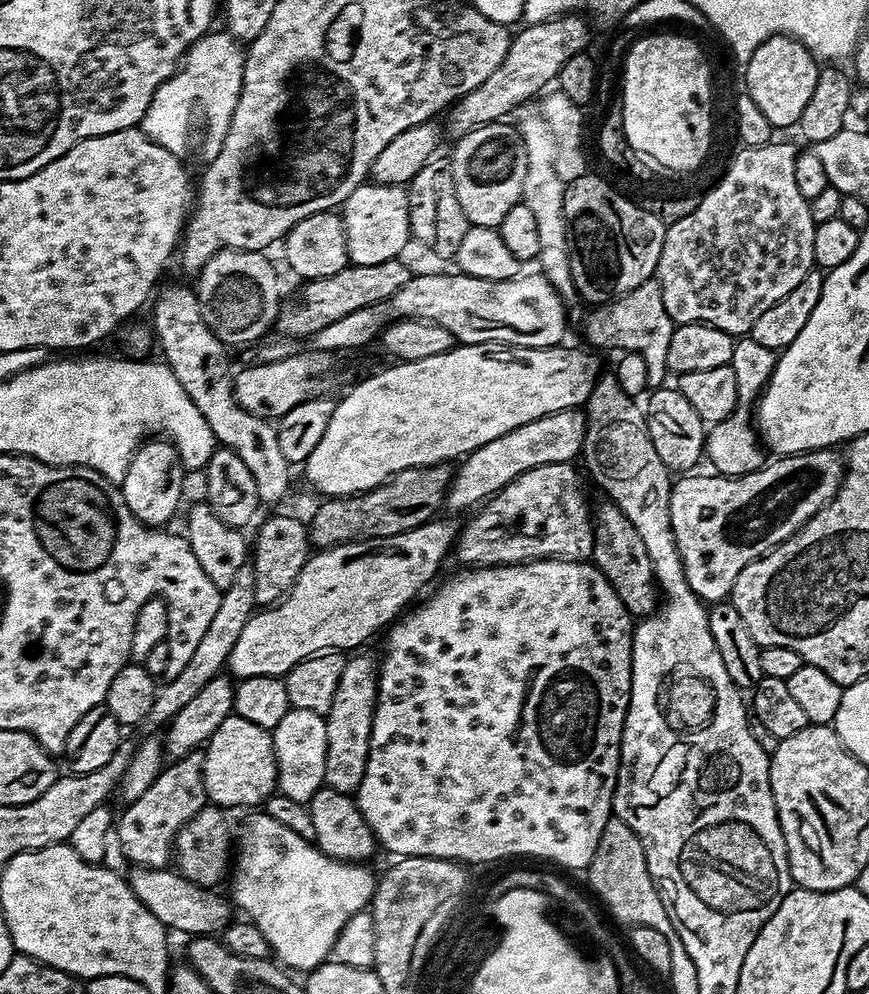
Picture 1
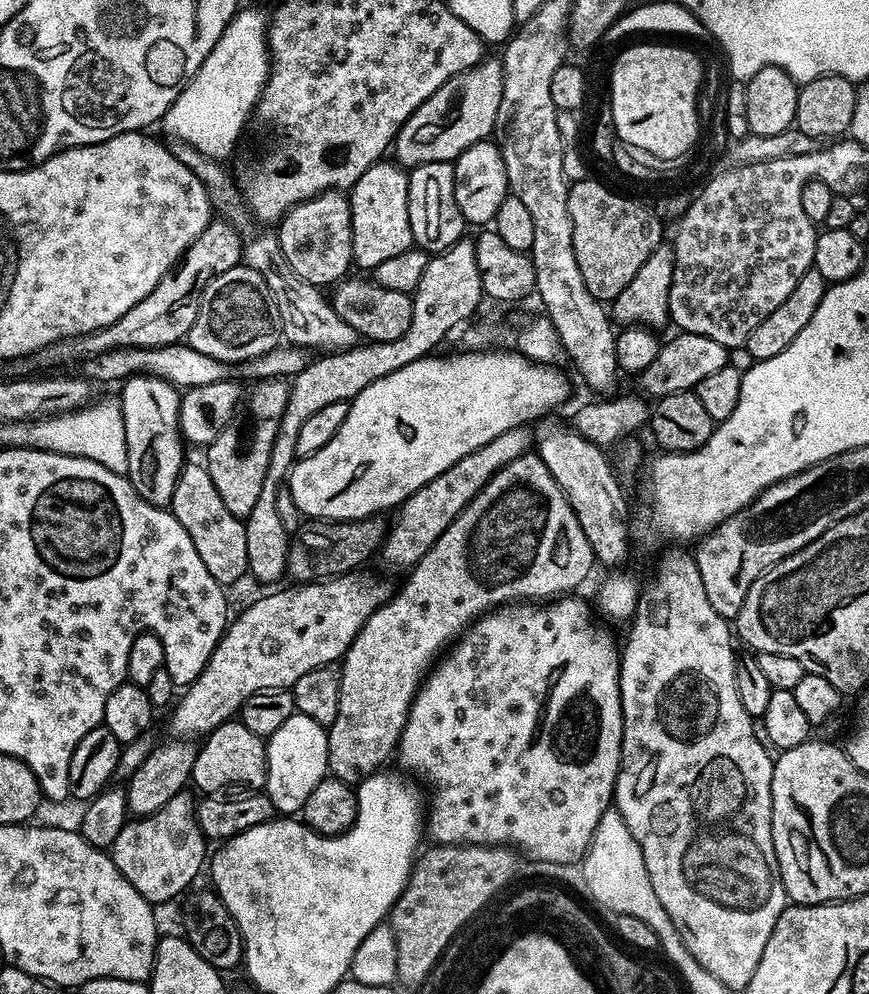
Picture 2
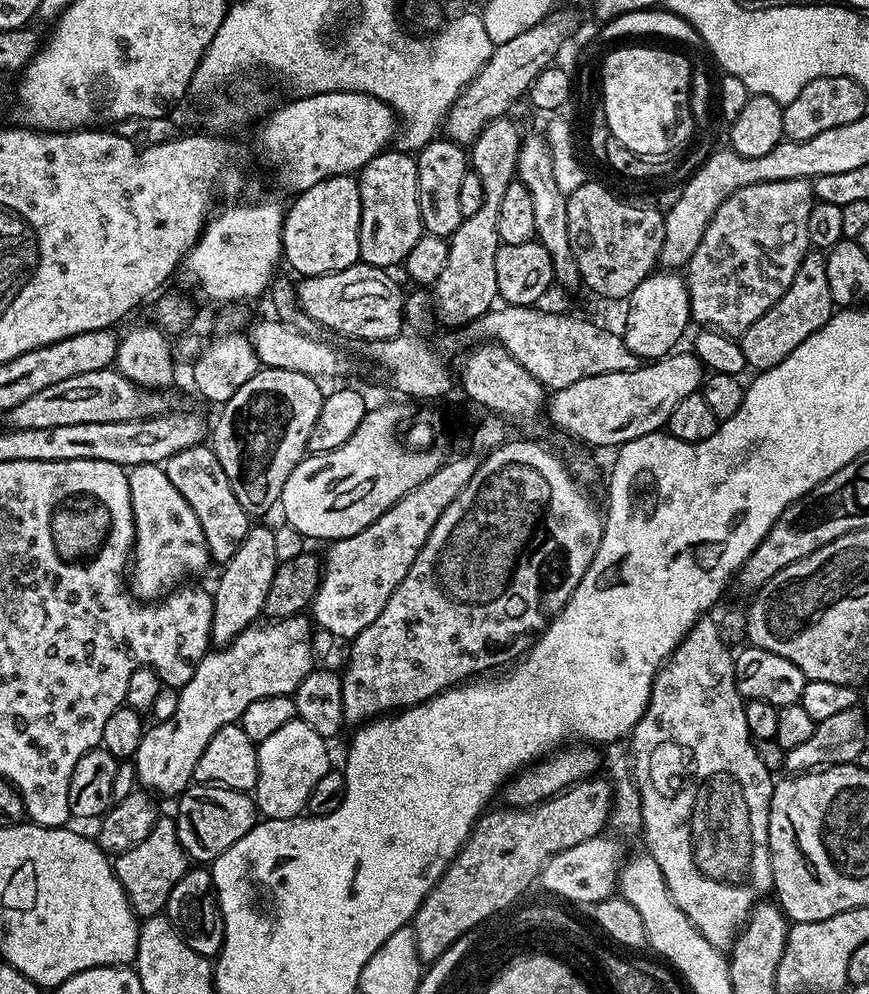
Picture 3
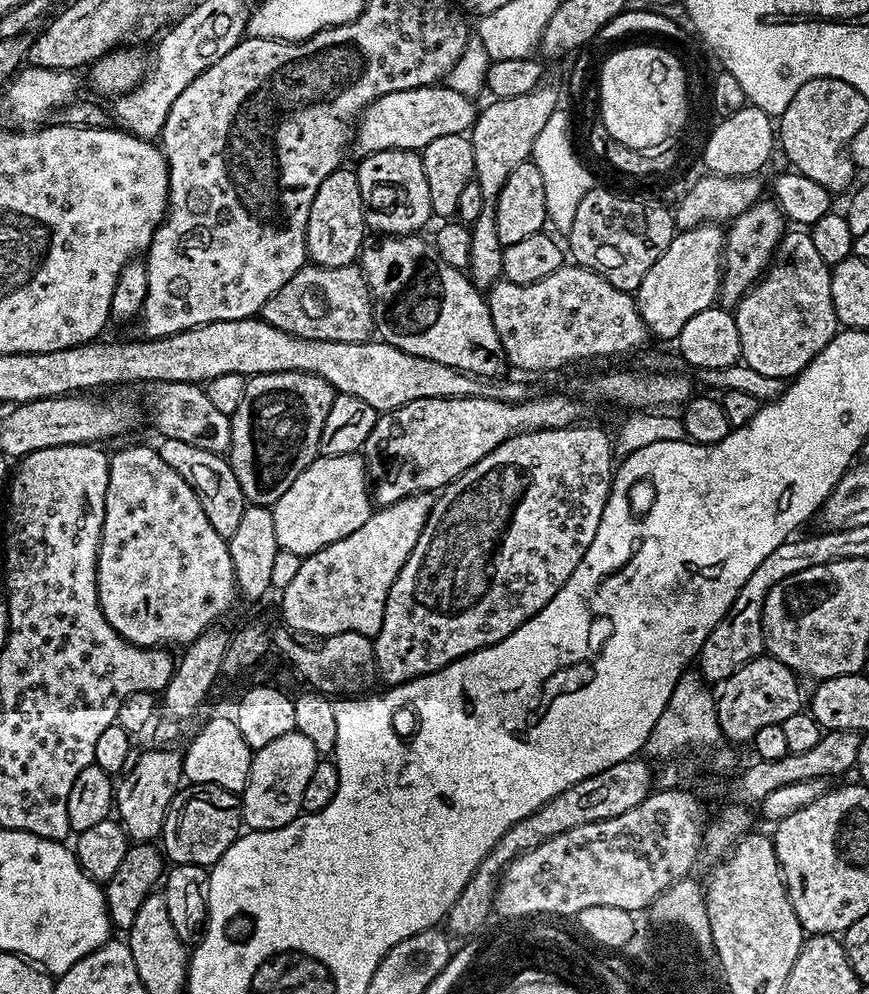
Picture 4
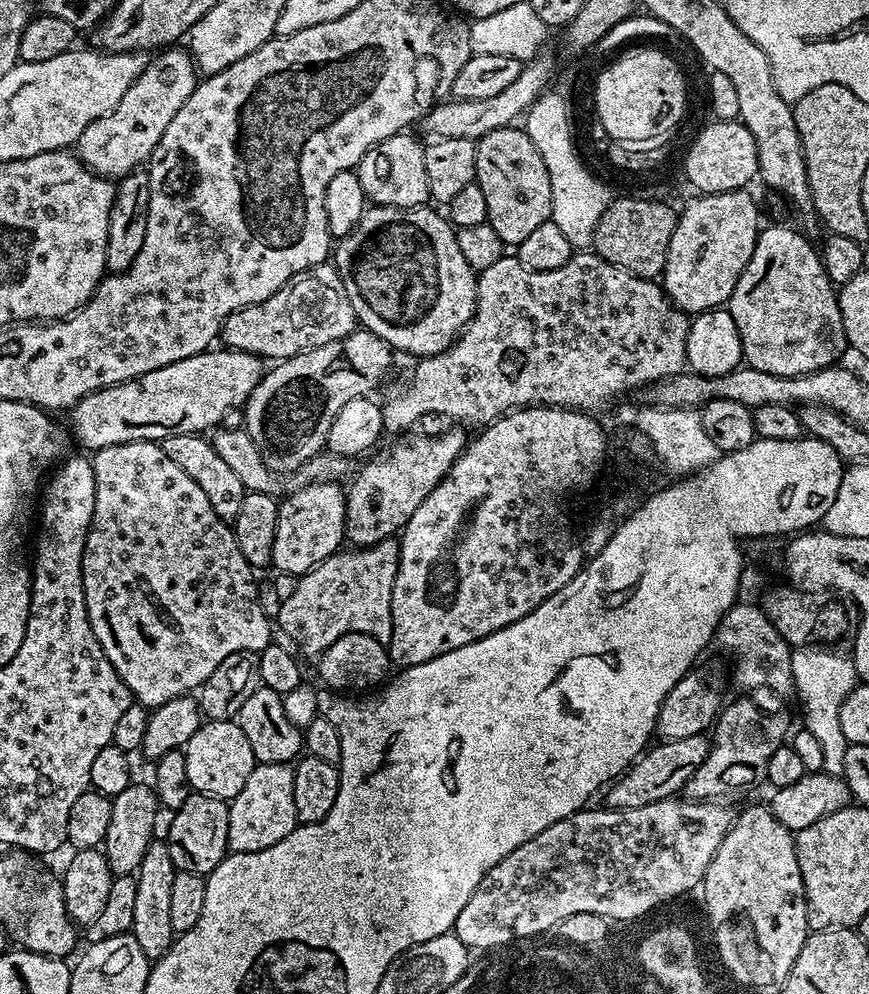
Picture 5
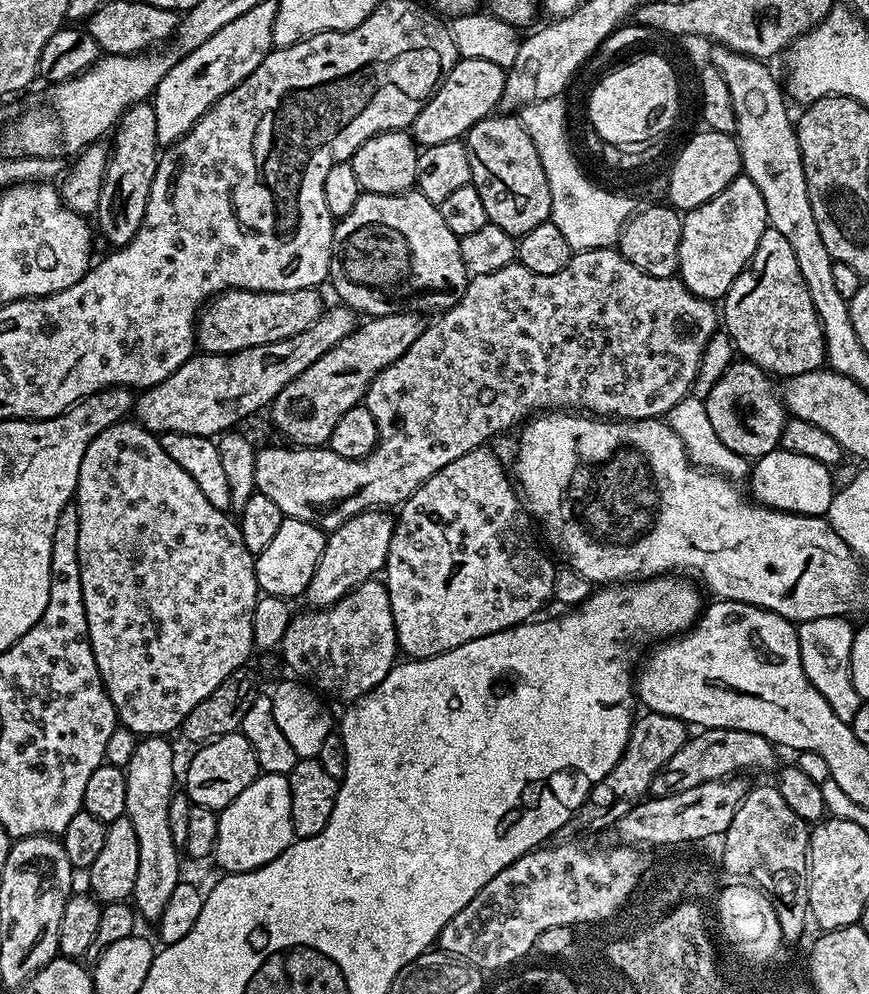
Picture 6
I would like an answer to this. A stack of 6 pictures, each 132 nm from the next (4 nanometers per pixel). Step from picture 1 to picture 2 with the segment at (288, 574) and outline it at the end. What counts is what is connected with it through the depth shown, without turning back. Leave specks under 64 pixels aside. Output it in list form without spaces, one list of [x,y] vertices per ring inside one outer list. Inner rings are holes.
[[[461,238],[454,246],[444,252],[437,252],[429,259],[426,271],[422,274],[422,282],[418,282],[412,297],[412,321],[410,330],[397,340],[378,340],[364,342],[348,351],[329,351],[317,358],[309,359],[307,366],[291,377],[286,410],[280,419],[278,434],[274,440],[274,450],[270,452],[270,466],[266,466],[266,478],[262,482],[262,494],[258,494],[258,502],[254,502],[254,510],[244,520],[246,530],[246,554],[248,555],[248,571],[251,579],[260,584],[272,584],[275,580],[285,579],[288,571],[288,546],[290,534],[282,526],[282,518],[278,514],[278,494],[285,487],[292,475],[292,465],[296,463],[296,447],[298,446],[298,430],[302,430],[302,422],[310,418],[322,406],[330,406],[330,402],[352,401],[370,382],[378,382],[378,378],[386,378],[386,374],[394,374],[394,370],[402,370],[415,360],[423,360],[429,355],[463,320],[468,320],[476,312],[480,300],[485,299],[482,290],[482,278],[478,274],[478,258],[476,246],[471,239]]]

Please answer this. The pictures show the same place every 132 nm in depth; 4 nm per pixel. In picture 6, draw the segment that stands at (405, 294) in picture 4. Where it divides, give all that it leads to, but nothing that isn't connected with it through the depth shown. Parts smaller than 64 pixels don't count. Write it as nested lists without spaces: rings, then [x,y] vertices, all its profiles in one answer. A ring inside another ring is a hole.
[[[419,190],[400,193],[370,193],[361,191],[358,202],[350,214],[339,217],[332,229],[332,261],[328,267],[330,284],[336,287],[343,303],[358,314],[368,318],[385,316],[397,311],[396,292],[412,296],[424,292],[417,298],[415,307],[421,313],[435,313],[455,306],[468,289],[470,279],[460,253],[460,237],[446,226],[438,205],[430,202]]]

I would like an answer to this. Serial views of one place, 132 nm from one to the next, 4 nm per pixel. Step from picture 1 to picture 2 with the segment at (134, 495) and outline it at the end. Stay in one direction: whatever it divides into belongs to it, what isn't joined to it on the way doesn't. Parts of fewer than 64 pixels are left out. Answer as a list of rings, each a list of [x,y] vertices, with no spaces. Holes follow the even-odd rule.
[[[141,374],[129,376],[123,381],[124,388],[118,393],[120,409],[122,410],[122,422],[124,423],[124,445],[126,446],[126,475],[128,481],[134,486],[134,490],[146,502],[150,502],[159,508],[171,505],[174,486],[180,477],[180,471],[184,469],[186,457],[184,457],[185,441],[180,434],[180,398],[181,389],[171,384],[169,380],[163,380],[158,376]]]

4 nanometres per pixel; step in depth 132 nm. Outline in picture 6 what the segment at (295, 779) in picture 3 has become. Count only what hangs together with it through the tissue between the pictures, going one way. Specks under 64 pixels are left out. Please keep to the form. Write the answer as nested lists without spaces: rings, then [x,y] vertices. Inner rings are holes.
[[[265,772],[257,775],[254,782],[250,782],[250,786],[246,786],[246,790],[242,790],[242,794],[238,794],[238,798],[234,798],[234,802],[230,802],[230,806],[219,809],[218,812],[218,838],[216,839],[216,851],[214,853],[214,861],[225,873],[230,872],[249,872],[258,866],[266,866],[266,862],[274,862],[274,858],[278,858],[278,854],[282,854],[282,850],[286,850],[292,845],[294,839],[294,826],[290,818],[290,786],[288,785],[287,776],[282,774],[270,774]]]

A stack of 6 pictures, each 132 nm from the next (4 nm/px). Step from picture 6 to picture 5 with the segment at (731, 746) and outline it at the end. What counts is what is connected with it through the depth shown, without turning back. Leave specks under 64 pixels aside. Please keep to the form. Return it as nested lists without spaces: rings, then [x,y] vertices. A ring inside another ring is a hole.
[[[704,734],[653,743],[623,776],[612,781],[607,789],[607,807],[637,808],[675,797],[694,774],[694,770],[698,770],[698,766],[706,762],[709,747],[709,737]]]

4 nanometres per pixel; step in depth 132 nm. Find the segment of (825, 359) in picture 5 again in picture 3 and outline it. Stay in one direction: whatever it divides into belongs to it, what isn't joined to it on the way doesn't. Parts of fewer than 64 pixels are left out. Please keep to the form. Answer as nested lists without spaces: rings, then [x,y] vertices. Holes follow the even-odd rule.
[[[810,250],[802,266],[798,266],[798,274],[794,274],[790,290],[786,290],[786,294],[782,294],[782,298],[778,298],[778,302],[774,302],[774,306],[770,306],[770,310],[766,310],[766,314],[762,314],[762,318],[758,318],[758,322],[754,322],[754,326],[750,326],[750,330],[746,330],[744,335],[739,337],[738,343],[749,369],[763,370],[778,366],[778,362],[798,350],[798,346],[802,346],[802,342],[806,342],[810,334],[826,326],[826,322],[832,317],[834,305],[830,282],[826,282],[824,258],[823,251]]]

